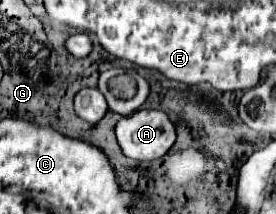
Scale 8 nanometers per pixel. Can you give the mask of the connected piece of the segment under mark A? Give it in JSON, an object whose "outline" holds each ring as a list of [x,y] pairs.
{"outline":[[[137,110],[121,118],[115,132],[123,154],[139,162],[161,158],[175,142],[175,126],[161,110]]]}

